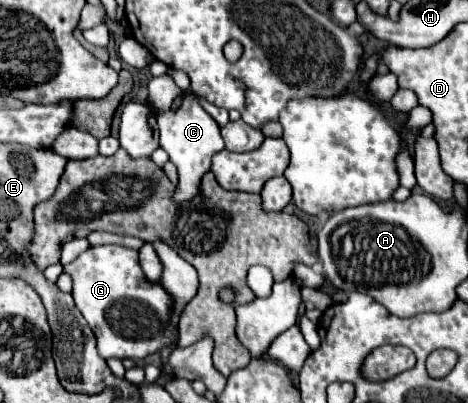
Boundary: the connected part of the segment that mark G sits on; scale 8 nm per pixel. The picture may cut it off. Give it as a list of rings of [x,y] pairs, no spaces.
[[[120,245],[88,247],[72,263],[64,265],[64,273],[72,277],[76,309],[94,331],[100,357],[138,361],[174,339],[174,329],[168,325],[170,297],[158,283],[144,277],[138,265],[138,251]]]

